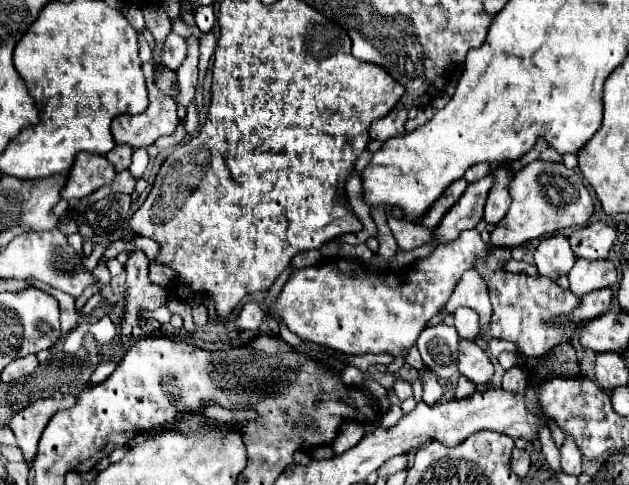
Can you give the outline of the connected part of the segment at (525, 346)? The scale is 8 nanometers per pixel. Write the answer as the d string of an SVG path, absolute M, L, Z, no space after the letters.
M489 245L487 249L489 249L487 259L485 257L475 259L475 267L473 267L485 279L485 283L489 287L489 295L491 295L493 315L491 315L487 335L491 339L499 337L499 339L507 339L507 341L517 343L519 353L523 353L523 355L545 355L555 345L569 341L573 337L575 323L569 321L569 323L561 323L561 325L551 327L549 319L573 311L581 299L575 297L569 289L559 287L553 279L547 279L543 275L531 277L525 273L505 271L501 267L501 261L505 261L505 257L511 257L511 249L497 247L497 245Z

